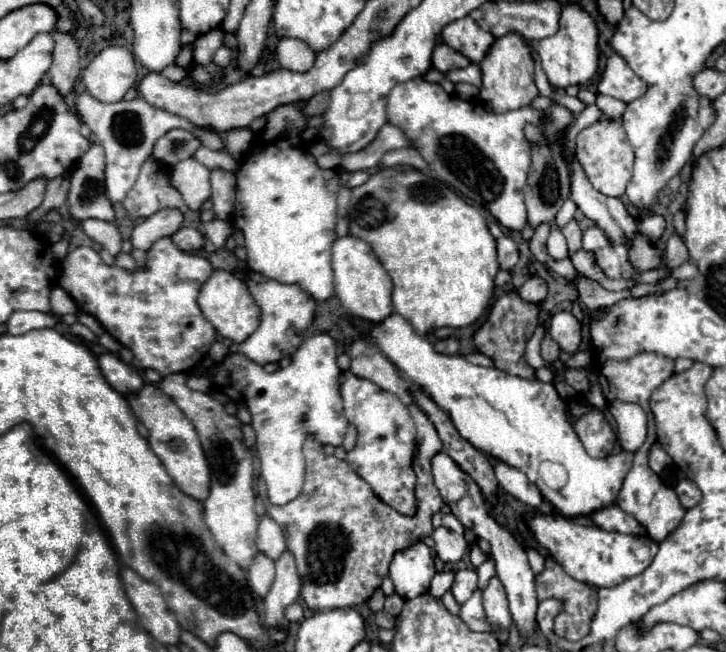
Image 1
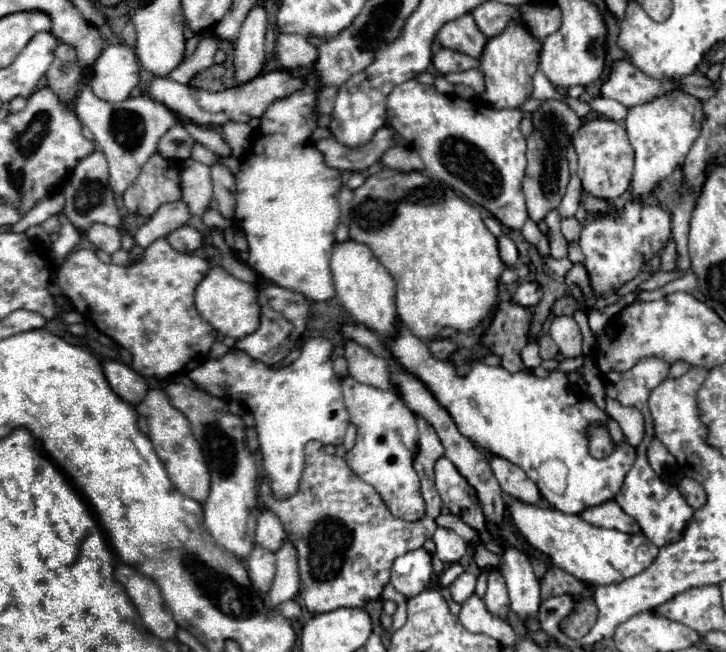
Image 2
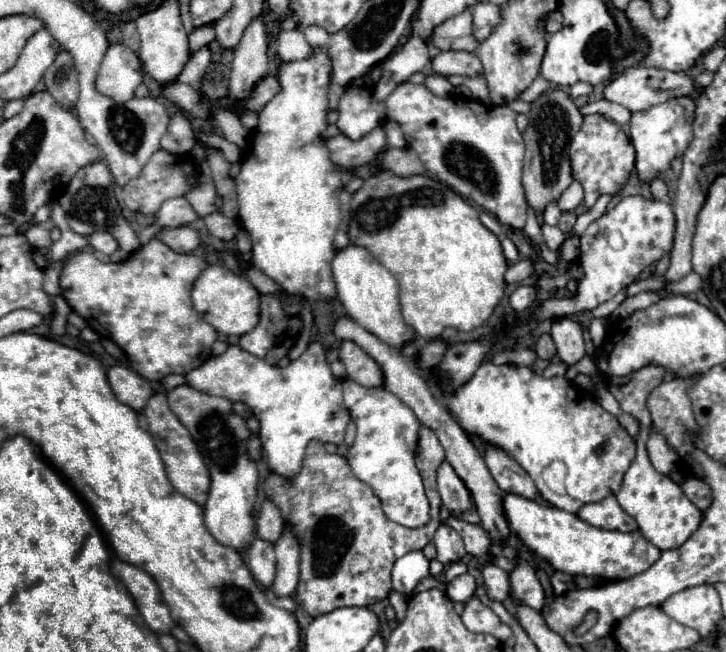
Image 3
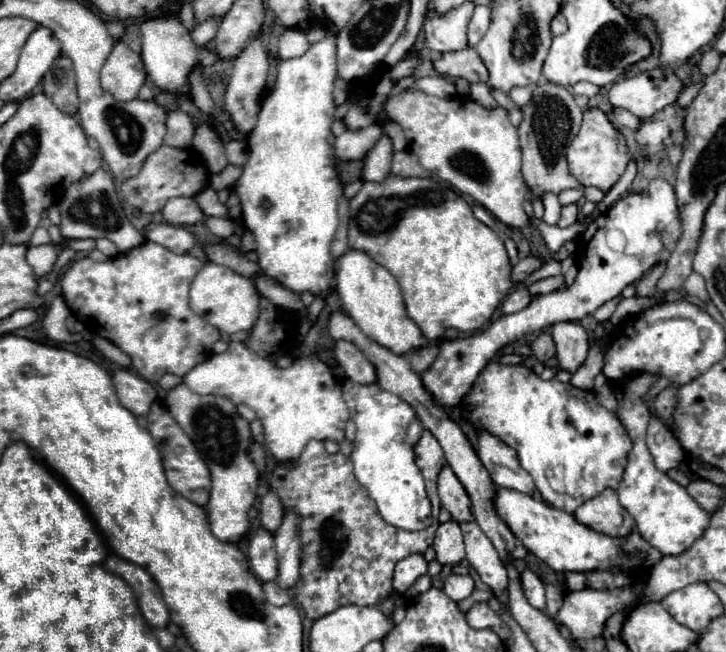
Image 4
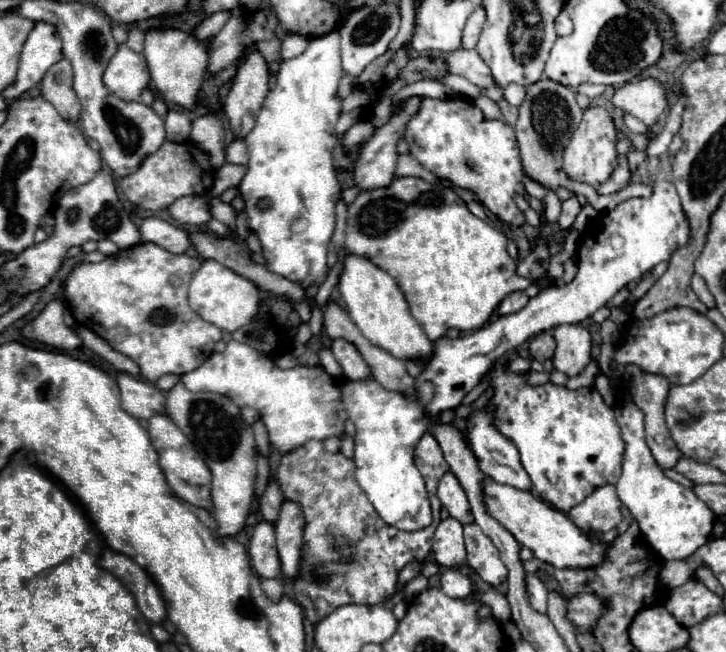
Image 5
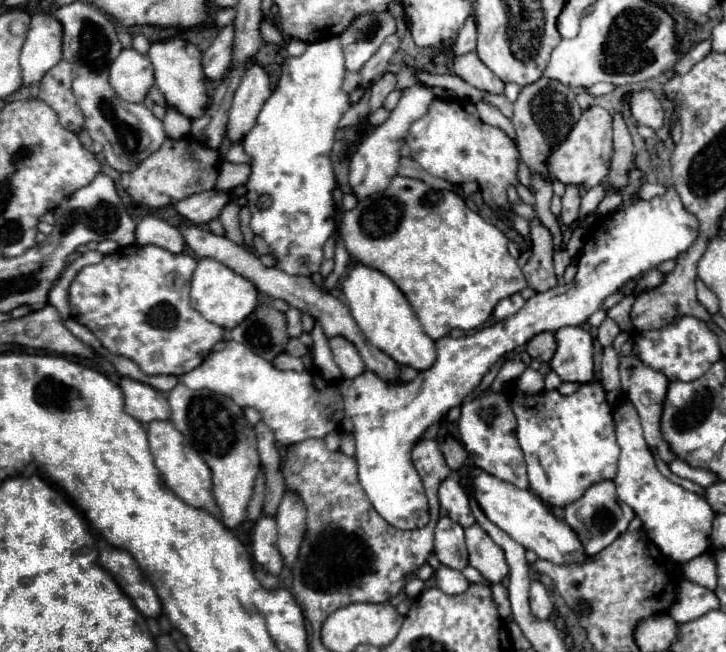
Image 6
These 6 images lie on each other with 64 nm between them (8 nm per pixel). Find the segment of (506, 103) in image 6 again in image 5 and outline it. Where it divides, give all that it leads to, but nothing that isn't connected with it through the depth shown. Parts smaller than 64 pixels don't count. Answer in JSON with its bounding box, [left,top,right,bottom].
[496,98,518,124]

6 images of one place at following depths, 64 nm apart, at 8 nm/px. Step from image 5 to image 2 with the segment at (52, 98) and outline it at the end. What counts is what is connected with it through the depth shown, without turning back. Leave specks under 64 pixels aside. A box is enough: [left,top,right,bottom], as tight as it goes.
[48,44,82,104]

